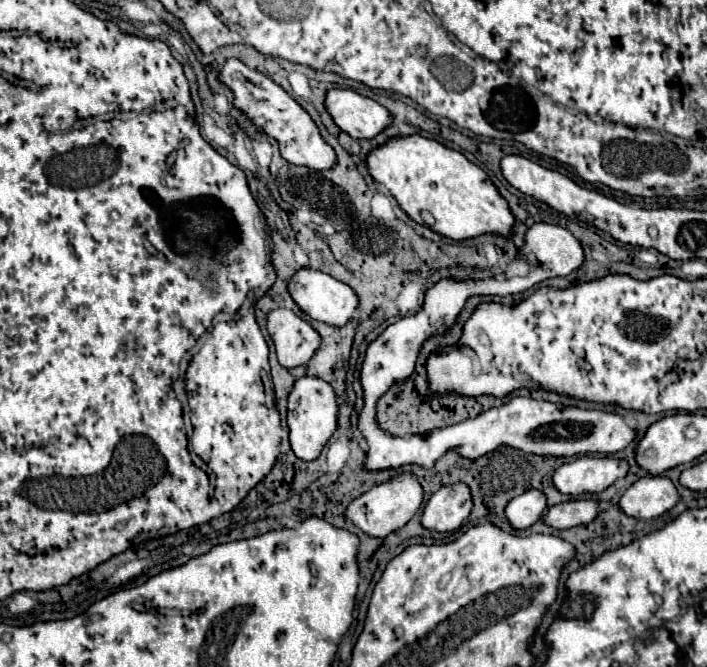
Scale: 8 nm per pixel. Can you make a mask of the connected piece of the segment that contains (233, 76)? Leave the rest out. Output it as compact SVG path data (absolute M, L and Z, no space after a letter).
M231 58L229 62L225 62L219 78L222 83L233 90L235 106L241 112L245 112L253 120L255 126L259 126L265 134L269 134L271 138L279 142L281 156L287 162L305 166L311 170L319 170L319 172L331 170L337 164L335 150L323 140L313 118L293 100L293 96L287 96L287 92L279 84L275 84L271 78L267 78L259 70L245 66L237 58Z

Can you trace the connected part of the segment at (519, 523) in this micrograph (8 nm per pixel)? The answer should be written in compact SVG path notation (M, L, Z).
M527 490L525 494L517 496L507 504L507 518L513 528L529 528L535 524L547 510L547 498L543 496L541 490Z

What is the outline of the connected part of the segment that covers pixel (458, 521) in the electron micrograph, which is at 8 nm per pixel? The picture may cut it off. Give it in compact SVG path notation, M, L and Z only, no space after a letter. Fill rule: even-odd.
M457 482L451 486L443 486L425 504L421 524L429 530L453 532L463 524L471 508L473 508L473 500L467 484Z

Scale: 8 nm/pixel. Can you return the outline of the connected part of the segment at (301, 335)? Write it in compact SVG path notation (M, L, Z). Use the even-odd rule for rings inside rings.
M277 308L267 316L267 330L273 338L277 360L291 370L305 366L321 346L319 332L291 310Z

